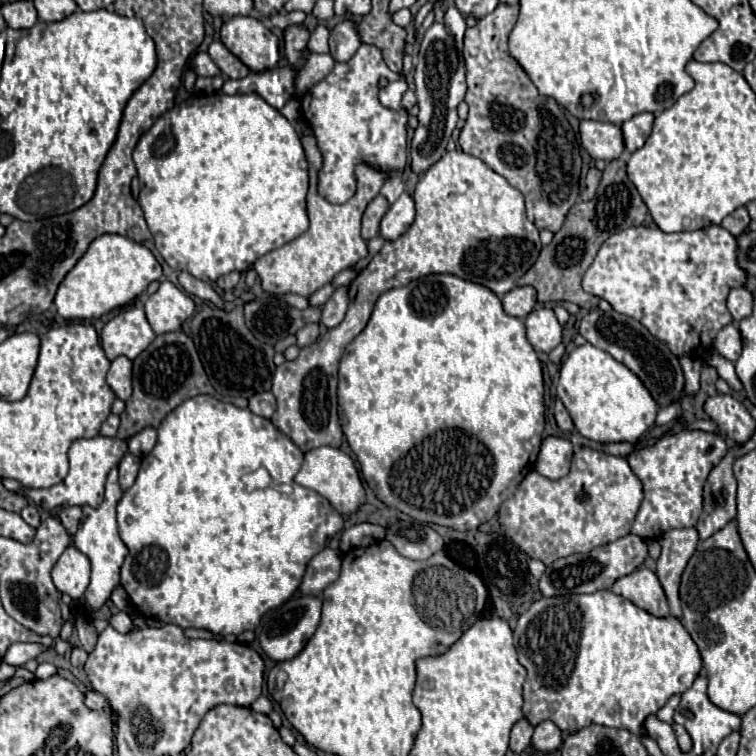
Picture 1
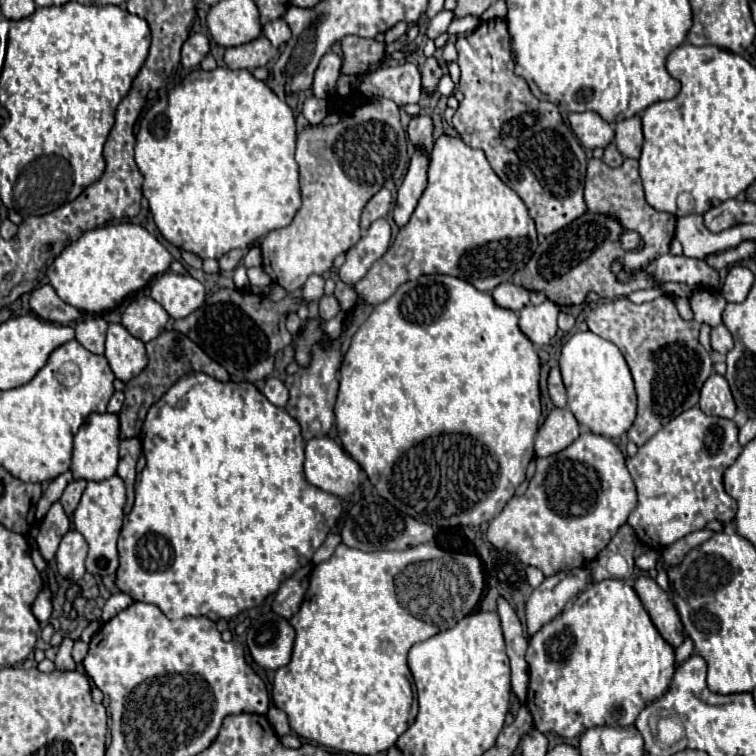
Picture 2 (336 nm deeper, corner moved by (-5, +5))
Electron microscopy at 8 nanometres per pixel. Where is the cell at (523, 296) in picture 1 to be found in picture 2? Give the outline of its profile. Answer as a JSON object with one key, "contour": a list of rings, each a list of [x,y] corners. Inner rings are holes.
{"contour":[[[502,283],[492,291],[492,299],[498,307],[510,309],[510,311],[520,311],[522,307],[526,307],[528,301],[528,291],[524,287],[518,287],[514,283]]]}

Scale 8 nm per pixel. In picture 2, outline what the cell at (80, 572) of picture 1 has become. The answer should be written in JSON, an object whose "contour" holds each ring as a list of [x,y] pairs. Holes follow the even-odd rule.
{"contour":[[[70,529],[62,537],[60,547],[56,551],[56,569],[58,569],[58,573],[68,581],[82,579],[82,575],[86,573],[84,571],[86,553],[88,553],[86,539],[76,529]]]}

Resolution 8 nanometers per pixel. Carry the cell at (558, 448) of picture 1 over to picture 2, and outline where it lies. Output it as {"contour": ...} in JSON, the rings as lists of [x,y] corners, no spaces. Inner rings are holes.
{"contour":[[[552,409],[544,419],[538,437],[536,437],[536,457],[548,457],[562,449],[566,449],[572,441],[578,439],[578,421],[572,411],[566,409]]]}

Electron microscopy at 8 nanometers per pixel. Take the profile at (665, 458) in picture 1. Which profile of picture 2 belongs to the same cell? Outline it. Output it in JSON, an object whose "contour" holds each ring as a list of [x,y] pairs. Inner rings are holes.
{"contour":[[[692,407],[692,409],[684,411],[684,413],[680,413],[678,417],[674,417],[668,425],[664,425],[650,441],[646,441],[646,443],[638,449],[636,457],[628,457],[628,459],[626,459],[628,471],[630,471],[630,475],[632,475],[632,479],[634,479],[634,485],[636,485],[636,491],[638,491],[638,505],[636,505],[636,509],[634,509],[634,511],[630,513],[630,517],[628,517],[628,525],[634,529],[636,537],[638,537],[642,543],[646,543],[646,545],[658,549],[658,547],[668,547],[668,545],[672,545],[674,541],[686,537],[686,533],[694,533],[694,529],[704,529],[704,525],[706,525],[708,521],[718,519],[718,521],[722,521],[722,523],[730,523],[730,521],[734,519],[734,515],[736,515],[736,501],[724,491],[722,473],[724,473],[726,467],[730,467],[730,465],[736,461],[736,457],[738,457],[740,453],[742,453],[742,445],[738,443],[738,425],[736,425],[732,419],[714,417],[714,415],[704,415],[704,413],[700,411],[700,407]]]}

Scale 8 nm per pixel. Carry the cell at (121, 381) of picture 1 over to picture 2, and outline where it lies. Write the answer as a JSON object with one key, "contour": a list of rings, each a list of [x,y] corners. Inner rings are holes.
{"contour":[[[112,323],[106,333],[106,359],[120,381],[130,381],[136,377],[148,363],[144,343],[134,335],[126,333],[126,327]]]}

